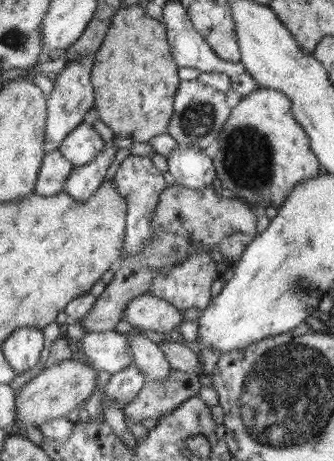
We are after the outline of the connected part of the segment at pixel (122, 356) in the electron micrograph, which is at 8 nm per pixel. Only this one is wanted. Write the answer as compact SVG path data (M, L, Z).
M115 331L88 332L81 340L82 351L95 370L113 375L133 365L127 337Z

